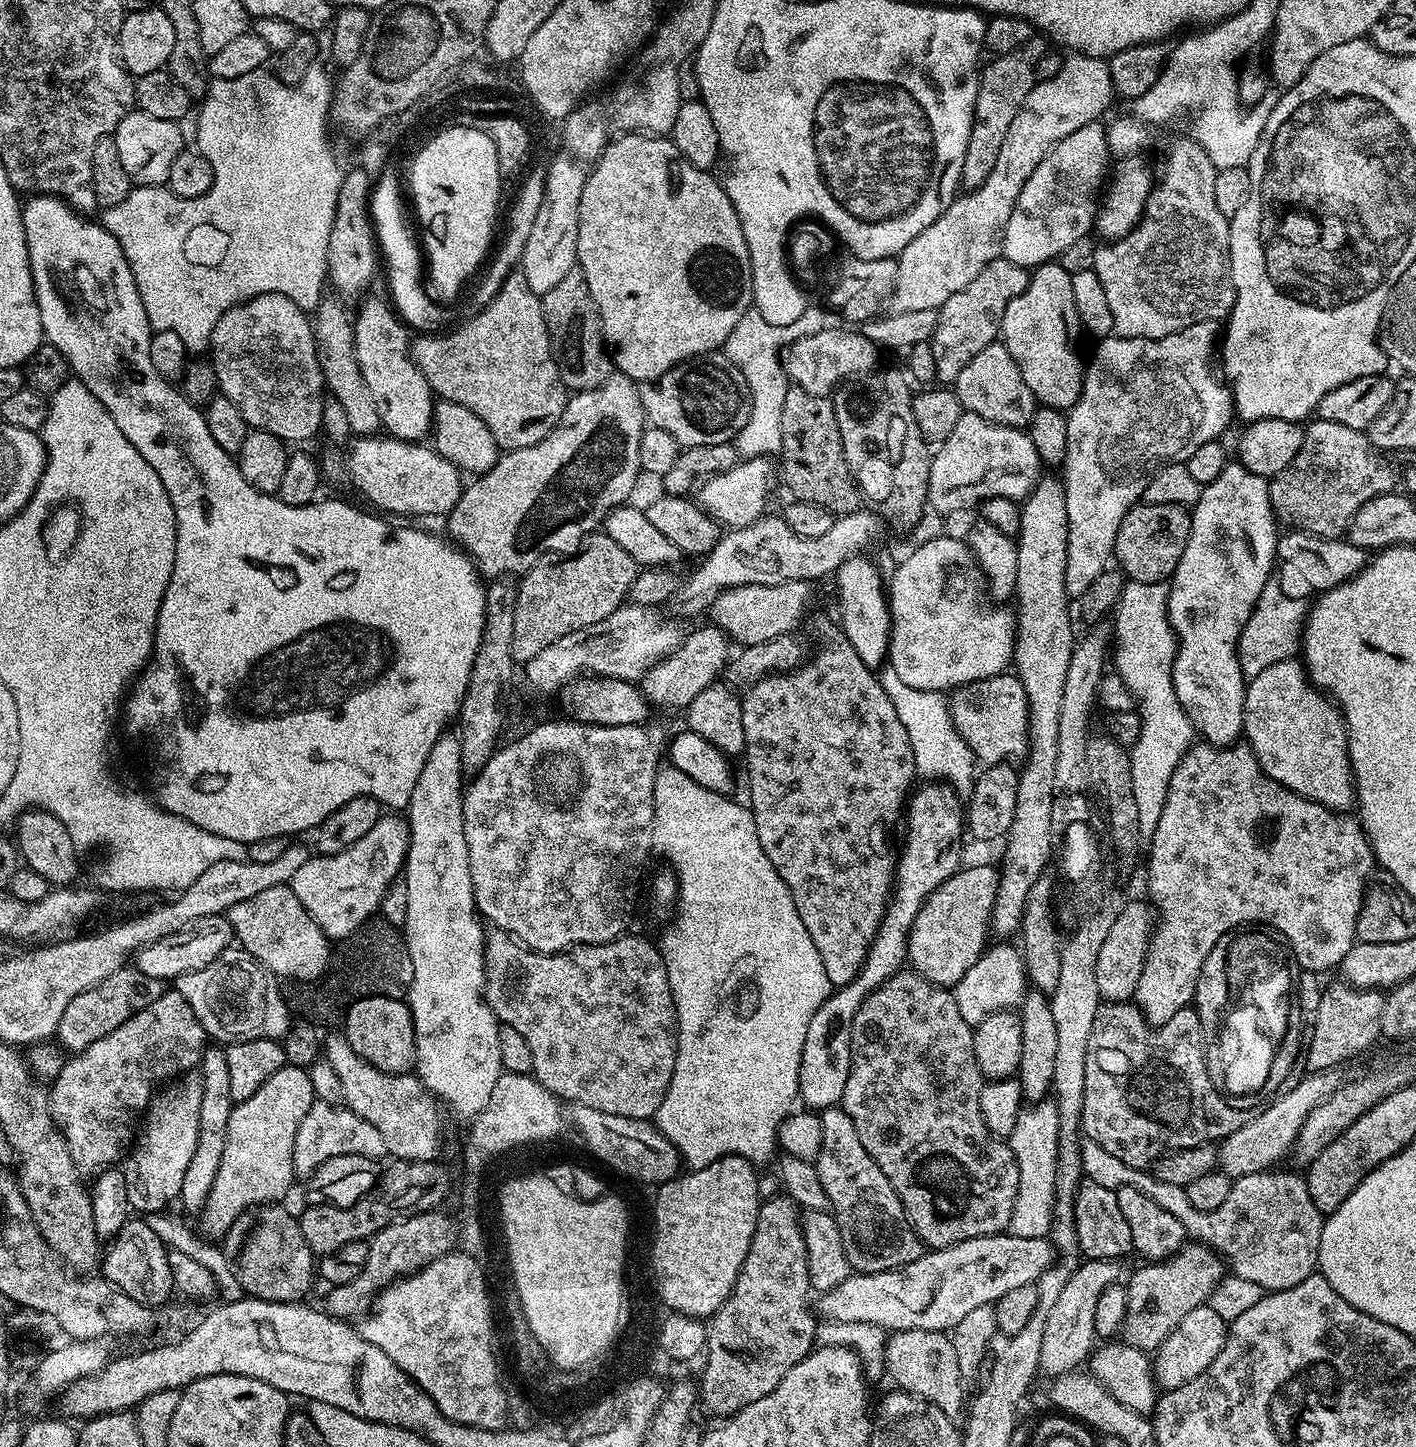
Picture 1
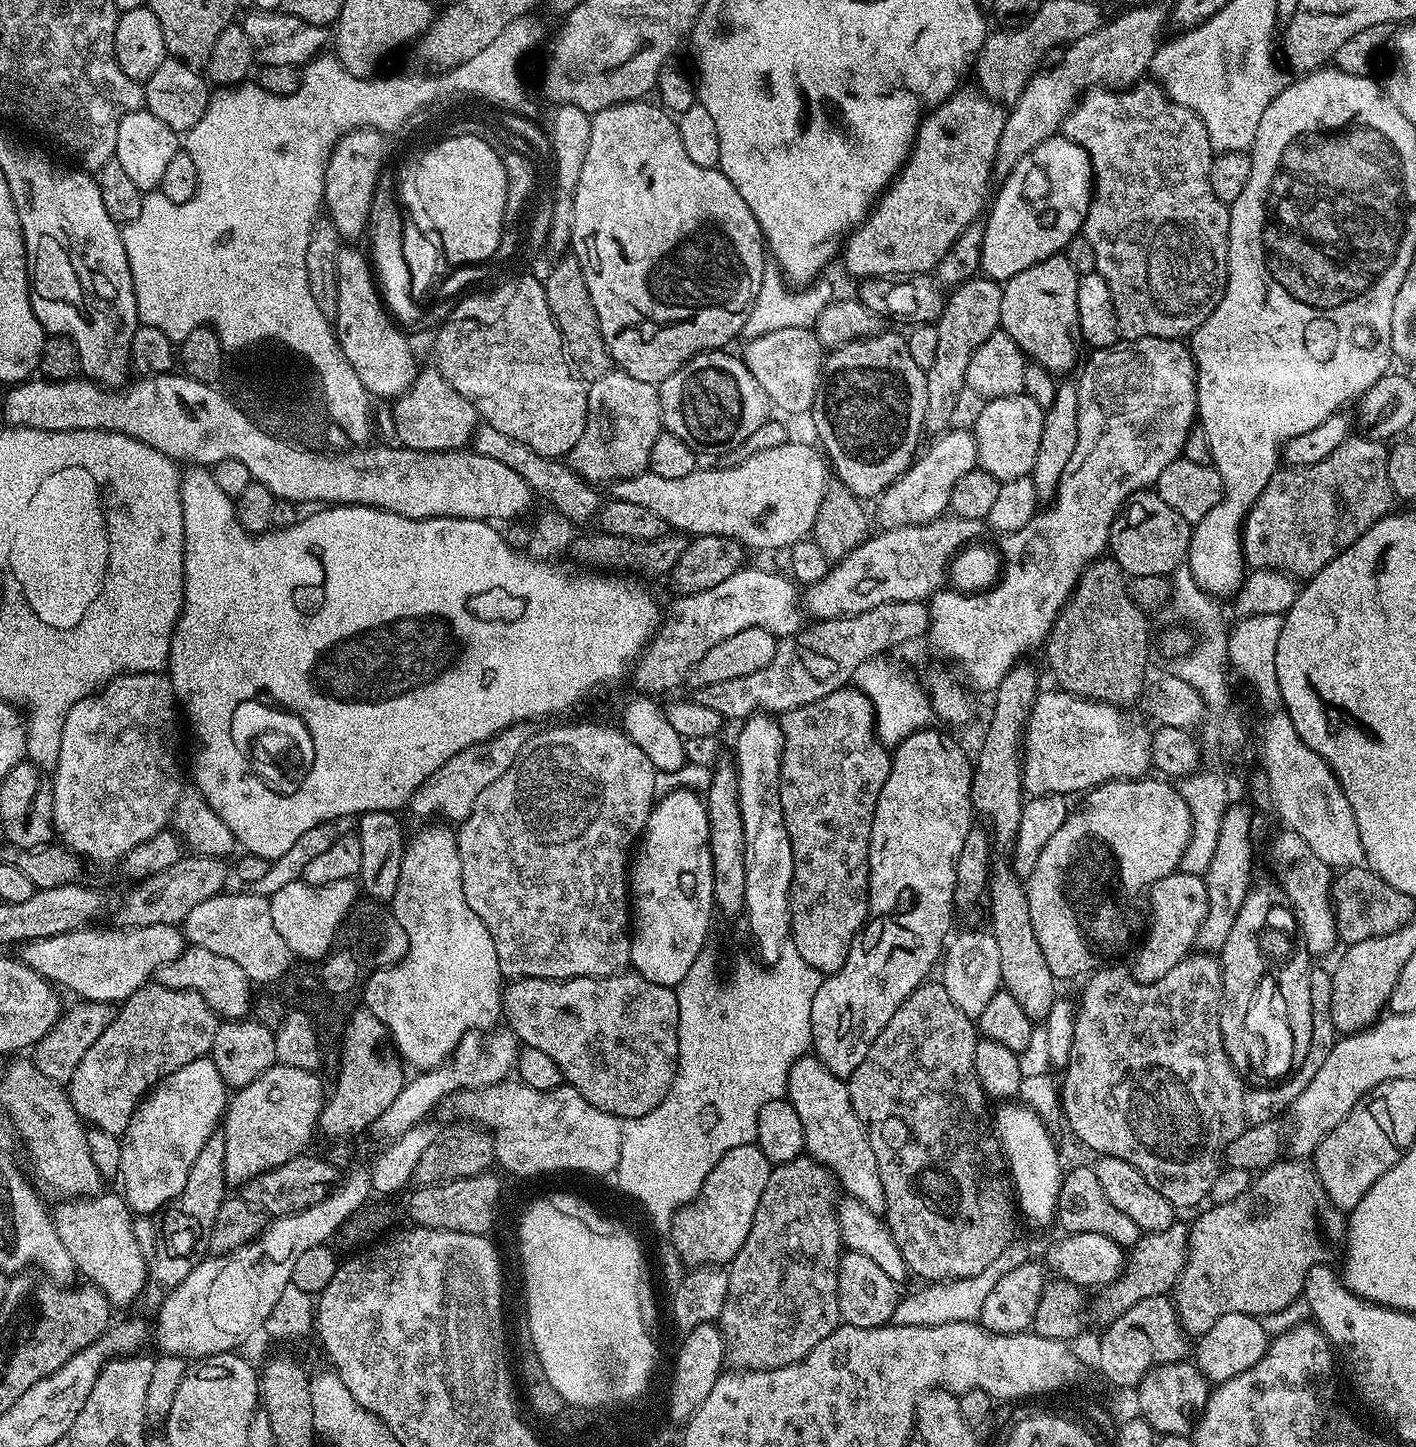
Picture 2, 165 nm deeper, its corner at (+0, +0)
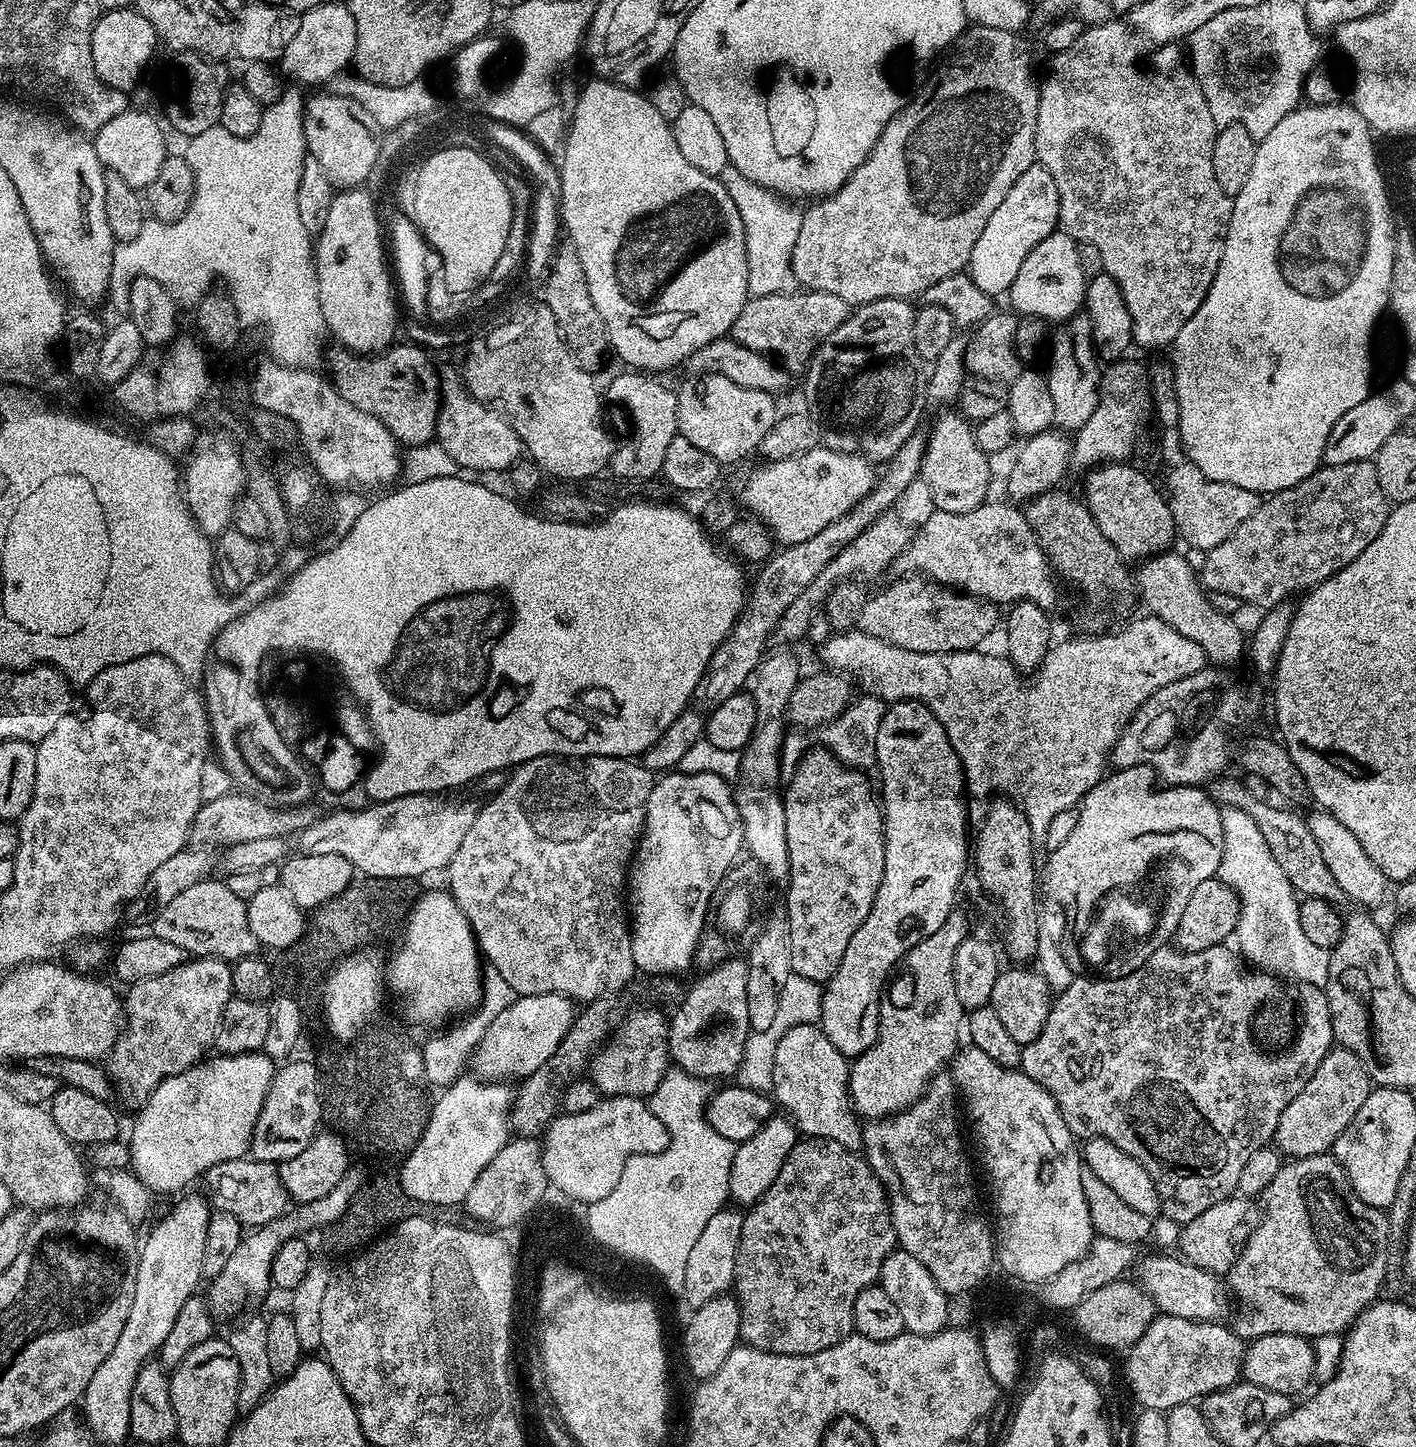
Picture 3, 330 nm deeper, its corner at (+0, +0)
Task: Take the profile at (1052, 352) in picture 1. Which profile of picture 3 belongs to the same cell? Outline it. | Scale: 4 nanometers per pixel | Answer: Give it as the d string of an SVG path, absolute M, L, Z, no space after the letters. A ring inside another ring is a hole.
M1057 230L1042 238L1042 242L1026 254L1026 262L1022 262L1018 278L1014 278L1006 293L1007 299L1012 299L1011 311L1021 317L1032 316L1045 322L1063 322L1081 311L1084 308L1086 277L1078 250L1079 243L1069 232Z

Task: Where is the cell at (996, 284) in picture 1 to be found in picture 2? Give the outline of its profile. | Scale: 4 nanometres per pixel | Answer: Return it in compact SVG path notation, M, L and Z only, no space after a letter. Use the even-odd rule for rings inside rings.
M980 274L975 278L957 284L951 289L944 301L944 309L939 320L935 321L938 330L938 350L934 363L925 371L926 378L926 414L924 426L929 433L940 434L952 423L954 406L958 402L958 394L966 386L966 366L970 366L970 358L974 358L974 350L990 338L1000 328L1002 314L1003 287L997 281L989 280Z

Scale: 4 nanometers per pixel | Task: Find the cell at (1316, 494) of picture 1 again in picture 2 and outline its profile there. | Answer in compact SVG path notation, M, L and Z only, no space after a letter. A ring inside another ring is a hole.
M1367 436L1357 437L1348 437L1338 450L1334 450L1334 454L1322 458L1322 462L1297 468L1281 467L1270 482L1266 482L1262 494L1258 494L1244 520L1240 538L1244 547L1244 562L1249 569L1269 568L1287 573L1292 578L1310 578L1318 574L1322 566L1338 558L1338 554L1356 542L1374 522L1391 513L1396 497L1390 486L1387 445Z

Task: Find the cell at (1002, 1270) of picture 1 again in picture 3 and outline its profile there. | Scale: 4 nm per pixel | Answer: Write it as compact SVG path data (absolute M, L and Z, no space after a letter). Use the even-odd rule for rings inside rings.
M1179 1255L1139 1257L1135 1265L1135 1279L1141 1288L1152 1297L1157 1309L1166 1316L1178 1316L1191 1320L1219 1321L1224 1312L1224 1296L1226 1288L1221 1277L1215 1272L1208 1272L1197 1264Z

